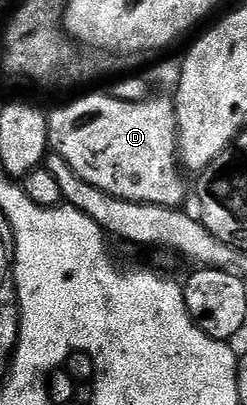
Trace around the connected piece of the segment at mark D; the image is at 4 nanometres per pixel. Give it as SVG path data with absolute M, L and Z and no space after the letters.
M111 94L104 95L84 95L81 99L76 99L73 103L68 103L65 107L56 107L53 111L47 112L48 117L48 145L55 154L62 157L62 161L66 161L66 165L70 165L70 169L74 169L74 173L78 173L78 177L82 177L82 181L90 181L90 185L94 185L98 189L102 189L111 195L117 195L120 199L126 201L134 201L135 203L149 203L150 205L162 205L163 207L183 208L184 198L189 198L190 187L184 184L186 178L185 172L182 170L180 156L178 154L178 140L176 138L176 104L171 98L155 99L149 97L138 101L137 103L127 103L121 99L112 98Z

